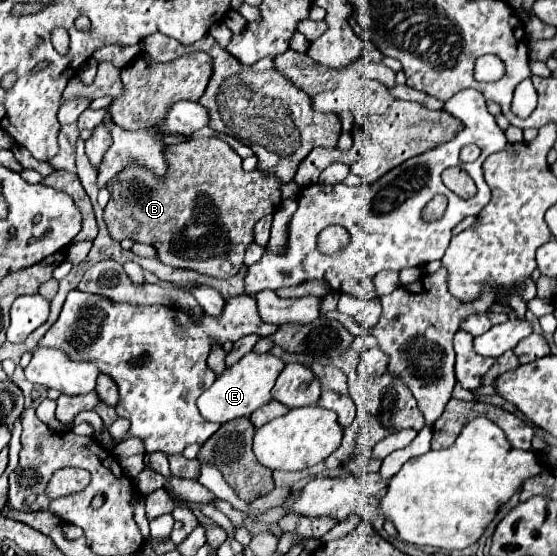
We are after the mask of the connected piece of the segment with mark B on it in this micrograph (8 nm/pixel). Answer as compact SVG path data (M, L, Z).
M191 137L181 145L167 145L163 153L167 159L167 175L163 175L163 179L155 179L155 175L143 171L143 167L125 167L115 179L111 179L111 183L107 183L107 189L111 191L111 199L105 207L109 235L115 241L129 237L137 243L153 245L165 265L195 269L217 279L229 279L243 265L245 247L253 241L253 225L263 215L277 211L277 205L281 203L279 179L275 175L263 175L257 169L251 173L243 171L241 157L217 137Z

